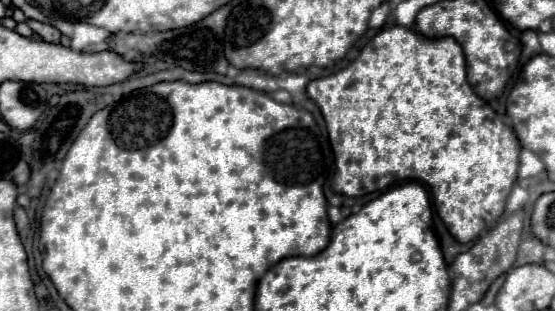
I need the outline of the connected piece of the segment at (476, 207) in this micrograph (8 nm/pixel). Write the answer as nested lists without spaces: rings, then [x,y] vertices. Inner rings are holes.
[[[388,25],[362,49],[360,57],[354,63],[350,63],[346,69],[334,73],[330,77],[324,77],[324,79],[314,79],[308,85],[308,95],[320,105],[322,115],[326,119],[330,145],[335,157],[336,173],[332,189],[336,193],[342,193],[342,195],[348,195],[348,197],[362,197],[366,193],[388,189],[396,181],[418,181],[418,183],[426,185],[426,189],[432,193],[438,215],[442,217],[442,221],[446,223],[450,233],[460,243],[468,243],[468,241],[476,239],[482,231],[490,229],[494,225],[494,221],[498,221],[500,215],[504,213],[506,199],[508,199],[508,195],[510,195],[510,191],[512,191],[512,187],[518,179],[518,155],[520,155],[522,147],[520,147],[520,141],[514,135],[514,131],[468,85],[468,81],[466,81],[466,57],[464,57],[464,51],[454,37],[426,37],[426,35],[420,35],[418,31],[414,31],[412,27],[400,27],[400,25],[390,27]]]

